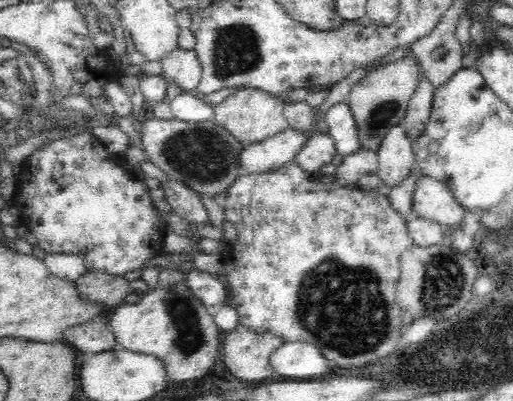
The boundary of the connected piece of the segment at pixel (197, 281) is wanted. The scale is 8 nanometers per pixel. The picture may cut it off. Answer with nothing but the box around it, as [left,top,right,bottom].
[189,271,229,307]

